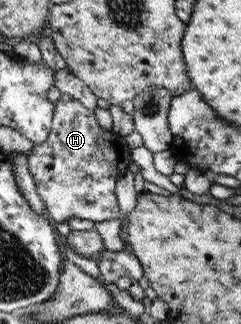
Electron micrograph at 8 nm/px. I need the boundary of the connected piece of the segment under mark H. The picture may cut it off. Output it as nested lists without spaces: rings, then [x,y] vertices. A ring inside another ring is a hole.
[[[63,94],[57,101],[56,118],[52,133],[28,154],[28,168],[36,190],[46,205],[46,216],[55,222],[65,222],[69,217],[107,221],[120,217],[115,183],[125,175],[131,163],[129,147],[123,147],[119,134],[103,131],[91,109]]]

